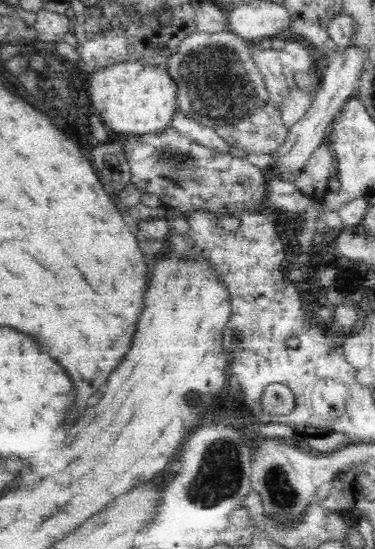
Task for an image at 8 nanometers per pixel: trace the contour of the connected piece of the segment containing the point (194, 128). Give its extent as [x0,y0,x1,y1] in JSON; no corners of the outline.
[171,111,236,154]

